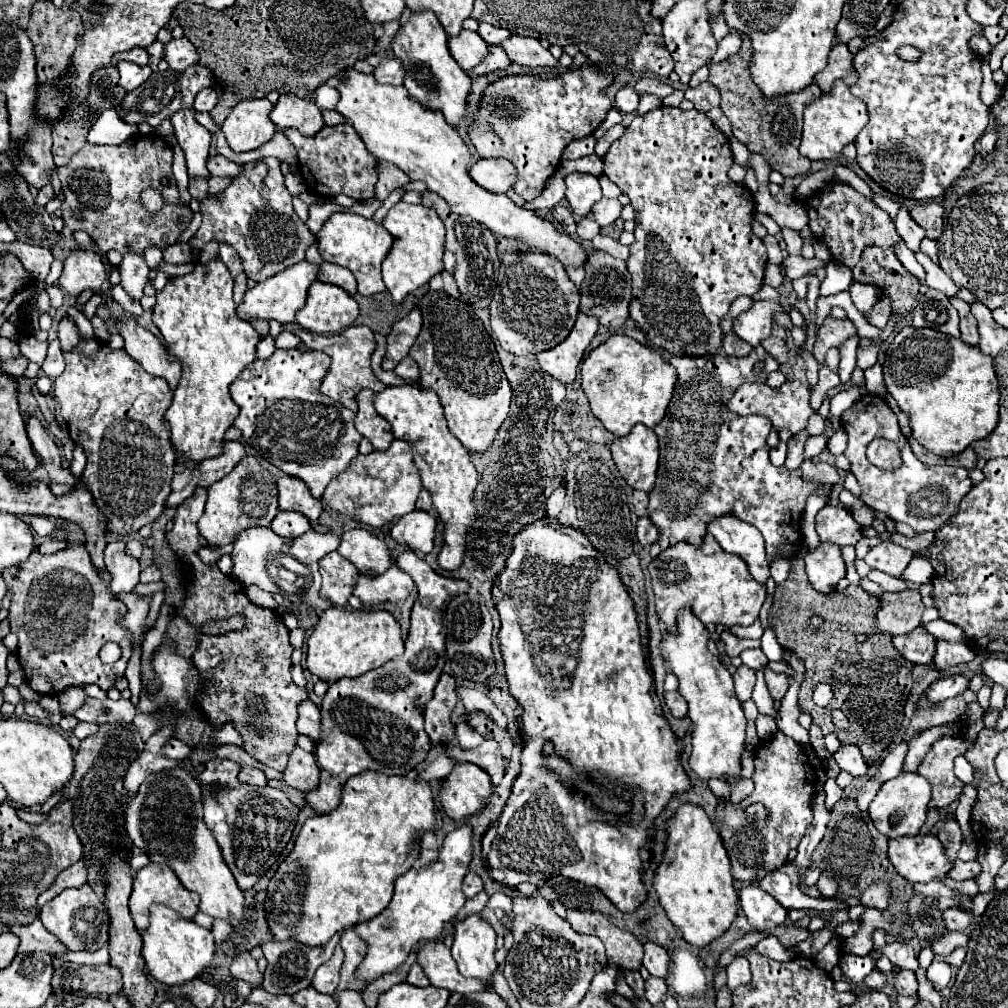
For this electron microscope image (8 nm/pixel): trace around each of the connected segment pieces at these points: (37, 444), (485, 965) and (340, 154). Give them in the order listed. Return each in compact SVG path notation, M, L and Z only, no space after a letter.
M36 418L28 420L28 438L32 440L32 446L36 450L36 454L42 460L42 466L46 468L50 482L58 482L58 484L66 484L70 488L78 486L78 476L74 476L70 470L62 468L62 456L58 446L54 444L50 432L42 426L42 422L38 422Z
M472 914L462 922L454 922L456 934L452 944L452 956L458 970L466 978L480 980L486 988L492 986L494 972L498 968L494 960L496 932L488 922L482 922L480 914Z
M350 124L324 126L316 136L302 136L294 128L284 130L286 138L294 144L298 152L298 168L304 176L308 188L322 198L334 198L338 194L346 194L354 200L370 200L374 198L374 184L378 178L376 166L378 160L366 152L362 140Z

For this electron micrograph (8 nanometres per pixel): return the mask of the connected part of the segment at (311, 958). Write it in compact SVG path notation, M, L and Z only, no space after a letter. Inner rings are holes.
M332 938L330 944L324 948L298 946L298 942L266 942L266 944L262 944L264 958L268 960L268 968L264 972L264 990L270 994L296 994L302 988L308 988L312 984L312 976L314 976L316 968L332 956L336 944L338 944L338 938Z

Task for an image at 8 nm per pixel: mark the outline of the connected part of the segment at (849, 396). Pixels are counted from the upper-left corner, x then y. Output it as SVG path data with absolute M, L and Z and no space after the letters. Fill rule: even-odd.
M852 386L852 388L848 388L848 390L838 392L838 394L830 400L830 412L832 412L832 414L842 414L842 410L846 410L848 406L852 406L860 396L862 396L862 392L860 392L858 386Z

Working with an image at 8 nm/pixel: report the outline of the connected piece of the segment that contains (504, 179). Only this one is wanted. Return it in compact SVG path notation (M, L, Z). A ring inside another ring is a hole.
M488 158L488 160L478 160L470 166L470 178L478 182L478 186L486 188L488 192L506 192L514 184L514 166L502 158Z

